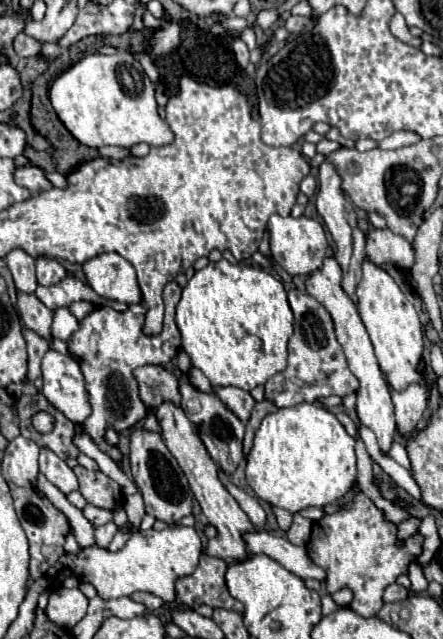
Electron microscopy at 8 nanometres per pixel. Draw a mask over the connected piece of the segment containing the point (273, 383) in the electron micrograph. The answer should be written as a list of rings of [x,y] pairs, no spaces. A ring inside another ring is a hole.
[[[297,288],[289,290],[289,306],[295,314],[295,334],[289,338],[289,364],[283,372],[277,372],[265,384],[265,400],[273,402],[277,408],[295,406],[301,402],[313,402],[321,396],[347,396],[357,392],[359,380],[347,366],[341,344],[335,338],[333,320],[329,312],[309,294]]]

